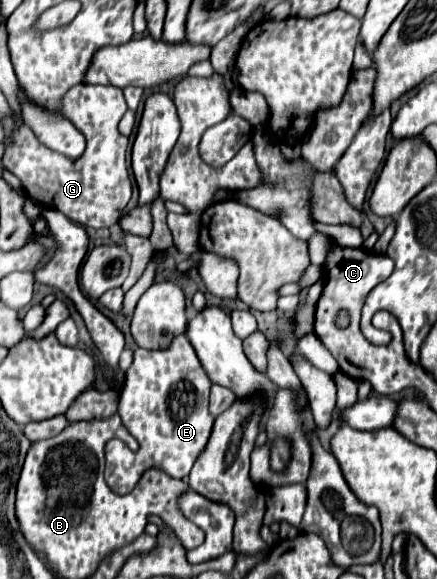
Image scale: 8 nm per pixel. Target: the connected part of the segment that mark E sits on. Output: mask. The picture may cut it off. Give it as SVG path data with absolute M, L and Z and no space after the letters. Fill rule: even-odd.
M185 335L173 337L169 349L155 349L155 353L153 351L149 353L147 349L141 349L141 347L135 349L135 359L125 373L125 383L119 393L119 411L117 413L119 413L123 425L127 427L127 431L139 441L139 451L133 453L119 439L111 439L107 443L107 447L105 447L105 459L107 459L105 481L113 489L113 493L117 493L117 495L129 493L135 487L141 473L149 467L159 467L173 479L183 479L189 475L193 463L197 461L197 457L201 455L201 451L205 449L205 445L211 437L211 427L215 421L207 409L209 387L211 387L211 381L205 375L199 359Z

